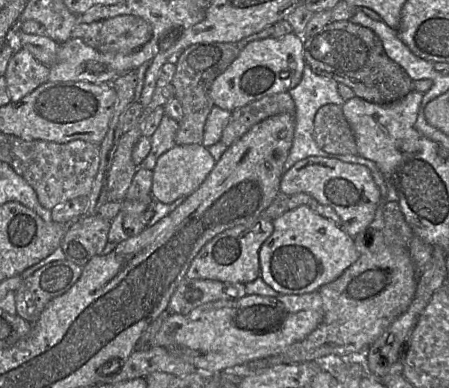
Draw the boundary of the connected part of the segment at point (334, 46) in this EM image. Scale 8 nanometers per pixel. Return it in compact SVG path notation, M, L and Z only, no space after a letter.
M350 21L330 22L316 35L303 38L305 65L324 78L348 86L356 97L374 104L391 104L413 91L413 80L386 54L379 37Z

